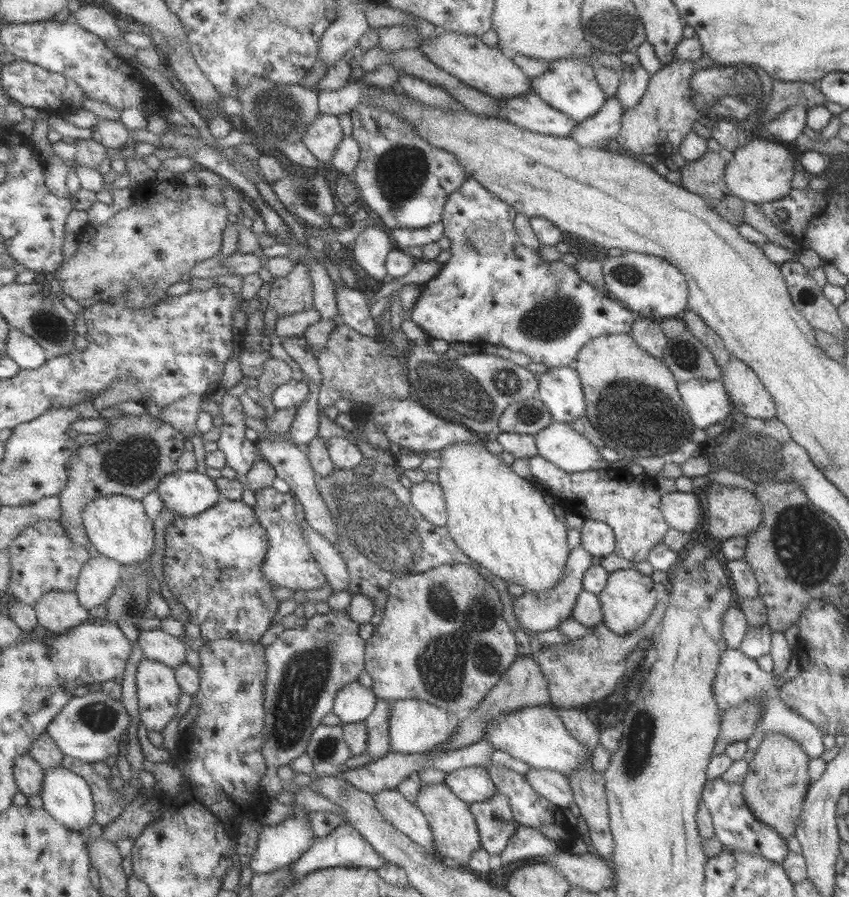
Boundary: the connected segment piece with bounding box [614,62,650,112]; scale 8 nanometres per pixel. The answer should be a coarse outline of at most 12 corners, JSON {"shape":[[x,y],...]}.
{"shape":[[625,66],[614,95],[624,112],[641,100],[649,74]]}

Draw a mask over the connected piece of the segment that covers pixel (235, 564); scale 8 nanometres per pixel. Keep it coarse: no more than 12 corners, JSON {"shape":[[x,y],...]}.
{"shape":[[224,499],[166,528],[164,579],[204,641],[257,642],[269,534]]}

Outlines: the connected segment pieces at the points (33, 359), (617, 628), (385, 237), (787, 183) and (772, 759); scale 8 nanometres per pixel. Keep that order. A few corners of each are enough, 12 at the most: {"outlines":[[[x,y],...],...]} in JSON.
{"outlines":[[[11,328],[7,354],[22,369],[42,367],[47,351]],[[611,570],[597,594],[604,625],[623,636],[657,602],[650,576]],[[367,226],[355,237],[352,254],[375,280],[397,248],[387,230]],[[751,138],[726,161],[724,184],[761,204],[791,189],[795,158]],[[765,734],[742,796],[785,841],[810,780],[810,758],[784,734]]]}

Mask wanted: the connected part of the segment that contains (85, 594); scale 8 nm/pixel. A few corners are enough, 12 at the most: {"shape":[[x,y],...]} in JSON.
{"shape":[[89,560],[76,591],[87,610],[107,605],[121,583],[120,563]]}

